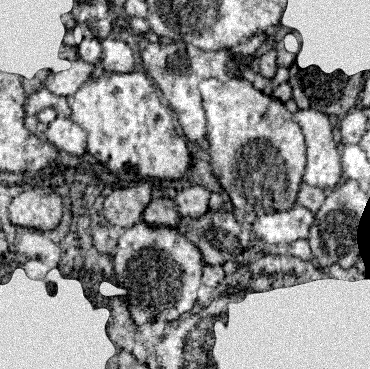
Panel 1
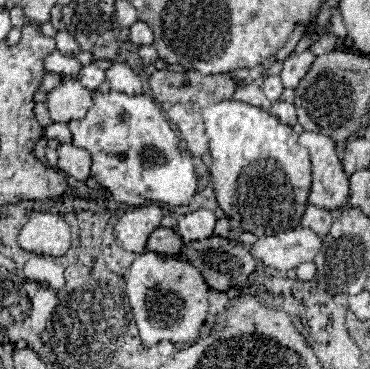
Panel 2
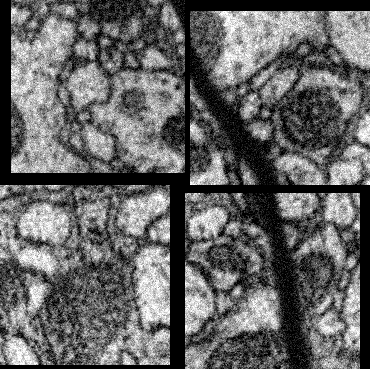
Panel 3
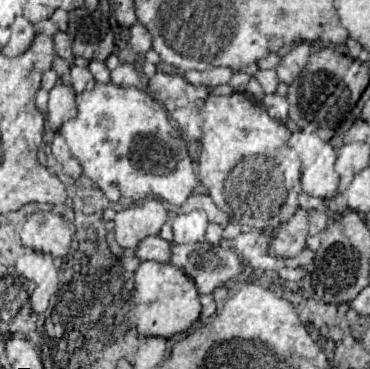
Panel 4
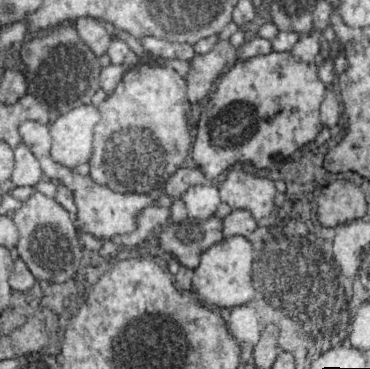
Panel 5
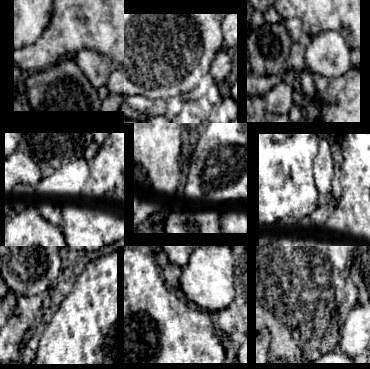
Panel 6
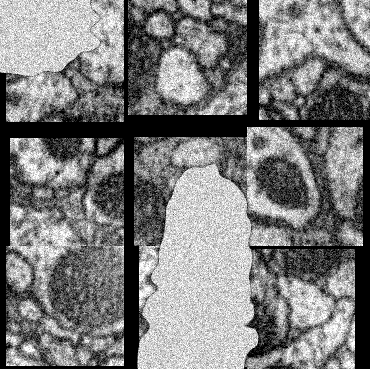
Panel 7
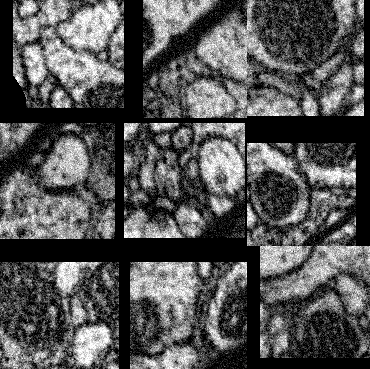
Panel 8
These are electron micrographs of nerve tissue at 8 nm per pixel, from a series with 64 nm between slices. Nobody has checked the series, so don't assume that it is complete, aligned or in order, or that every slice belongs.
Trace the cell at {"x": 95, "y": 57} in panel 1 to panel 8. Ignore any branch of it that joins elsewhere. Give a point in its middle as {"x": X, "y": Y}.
{"x": 191, "y": 221}

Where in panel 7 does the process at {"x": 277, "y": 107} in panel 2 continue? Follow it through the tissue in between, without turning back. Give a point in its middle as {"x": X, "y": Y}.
{"x": 290, "y": 115}

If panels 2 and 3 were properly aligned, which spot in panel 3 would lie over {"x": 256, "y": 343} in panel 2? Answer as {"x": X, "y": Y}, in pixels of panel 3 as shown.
{"x": 271, "y": 339}

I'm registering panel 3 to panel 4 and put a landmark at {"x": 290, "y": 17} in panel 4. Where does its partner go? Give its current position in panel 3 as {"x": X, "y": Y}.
{"x": 277, "y": 35}

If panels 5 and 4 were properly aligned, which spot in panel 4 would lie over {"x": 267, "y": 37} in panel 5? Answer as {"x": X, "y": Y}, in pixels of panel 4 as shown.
{"x": 116, "y": 66}

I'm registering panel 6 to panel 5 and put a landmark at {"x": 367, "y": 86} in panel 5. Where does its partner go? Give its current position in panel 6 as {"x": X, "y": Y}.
{"x": 362, "y": 148}

